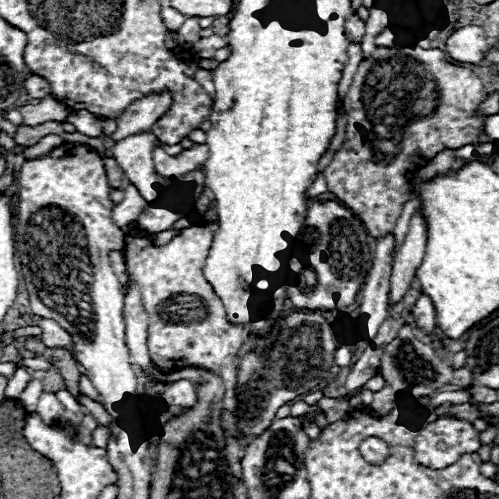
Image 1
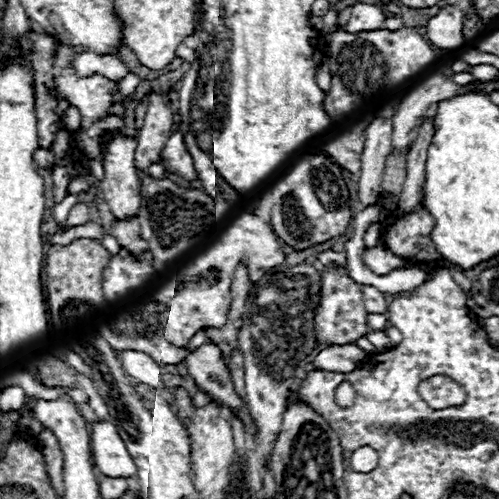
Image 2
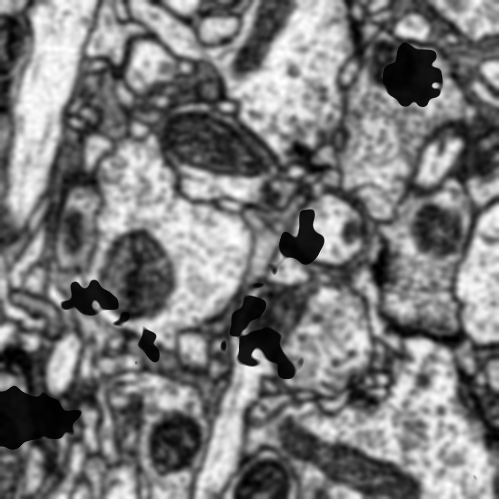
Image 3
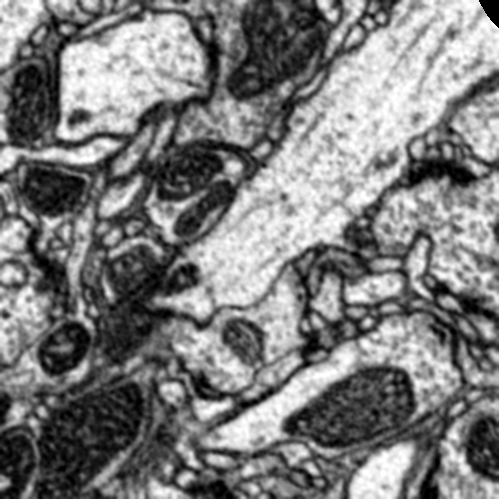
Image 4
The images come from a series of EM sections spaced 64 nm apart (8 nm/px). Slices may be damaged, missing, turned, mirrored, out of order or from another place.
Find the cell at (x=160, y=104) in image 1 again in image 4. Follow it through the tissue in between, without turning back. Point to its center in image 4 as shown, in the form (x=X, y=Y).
(x=414, y=262)

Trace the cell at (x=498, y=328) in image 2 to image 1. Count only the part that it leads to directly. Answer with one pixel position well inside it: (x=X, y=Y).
(x=423, y=372)

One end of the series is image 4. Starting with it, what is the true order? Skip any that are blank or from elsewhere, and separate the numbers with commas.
4, 1, 2, 3

